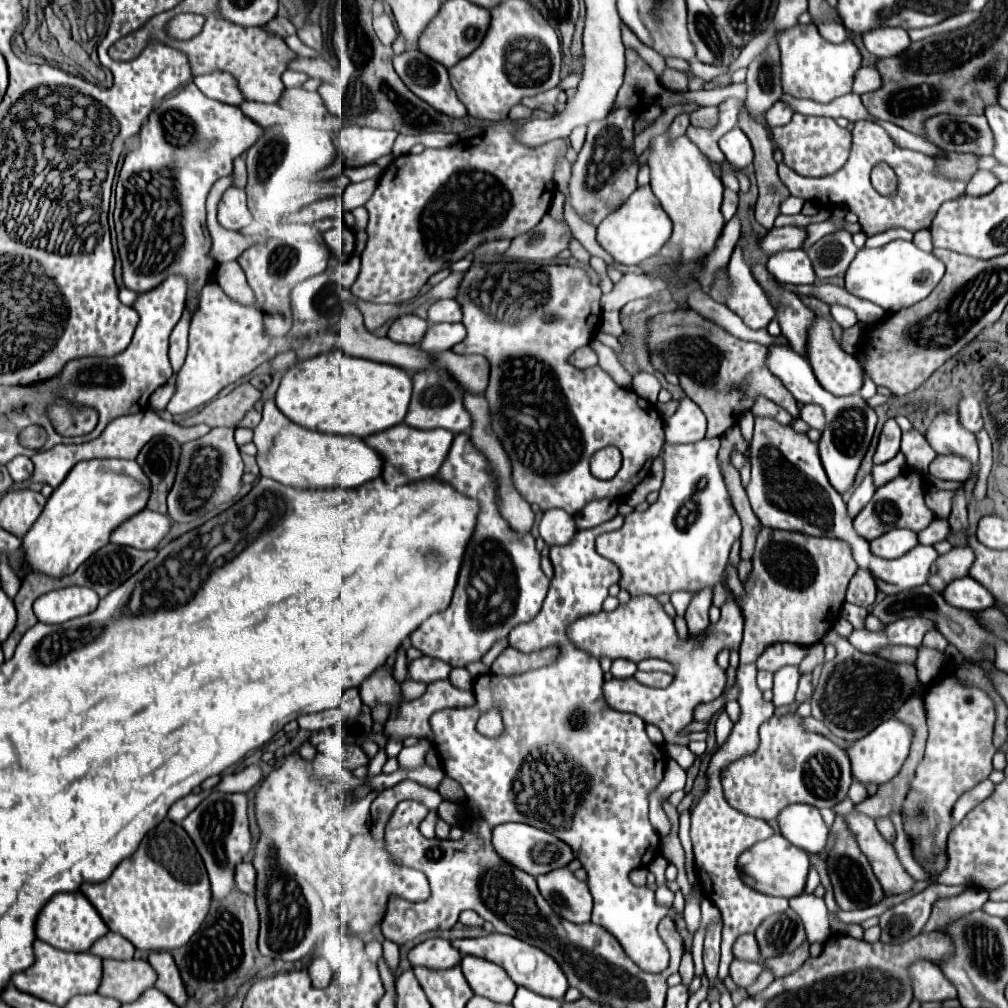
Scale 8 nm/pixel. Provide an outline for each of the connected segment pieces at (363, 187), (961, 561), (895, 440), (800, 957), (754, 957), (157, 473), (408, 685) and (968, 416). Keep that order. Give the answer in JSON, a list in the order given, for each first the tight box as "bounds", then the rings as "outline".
[{"bounds":[342,180,378,210],"outline":[[[364,180],[358,184],[350,184],[342,196],[344,210],[354,210],[358,206],[364,206],[364,202],[372,196],[378,180]]]},{"bounds":[928,546,976,590],"outline":[[[962,546],[962,548],[952,548],[948,554],[938,556],[936,564],[932,566],[928,584],[934,590],[944,590],[952,580],[964,578],[968,576],[968,570],[972,568],[976,556],[974,550],[970,546]]]},{"bounds":[874,420,902,464],"outline":[[[888,420],[880,434],[880,442],[874,454],[874,464],[884,464],[890,458],[894,458],[900,450],[902,431],[900,426],[896,424],[896,420]]]},{"bounds":[764,942,808,978],"outline":[[[808,942],[800,944],[794,952],[780,954],[780,956],[776,956],[776,958],[768,958],[768,960],[764,962],[764,966],[770,968],[776,978],[780,978],[780,976],[786,976],[786,974],[794,972],[796,968],[800,968],[800,964],[804,964],[806,958],[808,958]]]},{"bounds":[734,934,762,962],"outline":[[[744,934],[736,940],[734,944],[734,956],[740,960],[752,960],[752,962],[762,962],[760,958],[760,948],[756,946],[754,934]]]},{"bounds":[136,436,182,514],"outline":[[[170,436],[152,438],[138,454],[136,462],[152,480],[152,496],[148,500],[148,510],[166,514],[166,496],[172,490],[176,478],[176,466],[180,460],[182,444]]]},{"bounds":[400,678,426,702],"outline":[[[406,678],[406,682],[400,686],[402,688],[402,694],[400,694],[400,700],[402,702],[410,702],[410,700],[416,700],[424,694],[426,690],[426,684],[420,684],[420,682],[412,682],[410,678]]]},{"bounds":[958,396,982,432],"outline":[[[964,396],[960,400],[960,406],[958,406],[958,414],[960,414],[960,422],[966,430],[970,432],[978,432],[982,428],[982,414],[980,414],[980,402],[976,402],[976,398],[970,396]]]}]

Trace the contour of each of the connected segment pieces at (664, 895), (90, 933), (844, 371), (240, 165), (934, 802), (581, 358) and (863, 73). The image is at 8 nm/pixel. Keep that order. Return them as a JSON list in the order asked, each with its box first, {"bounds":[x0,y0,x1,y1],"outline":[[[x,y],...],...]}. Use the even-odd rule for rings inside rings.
[{"bounds":[656,884,674,908],"outline":[[[658,884],[658,888],[656,888],[656,902],[658,902],[660,906],[672,908],[672,902],[674,902],[674,892],[670,892],[664,884]]]},{"bounds":[36,890,108,952],"outline":[[[80,890],[56,894],[36,920],[36,938],[68,952],[88,952],[90,946],[104,934],[108,934],[108,926],[104,926],[104,920],[100,914],[96,914],[96,908],[88,902],[88,898],[84,898]]]},{"bounds":[808,318,864,396],"outline":[[[818,318],[816,326],[812,326],[810,330],[810,338],[808,338],[808,362],[818,378],[818,382],[822,384],[824,390],[828,390],[834,396],[850,396],[850,394],[858,394],[862,384],[864,384],[864,370],[860,366],[860,362],[856,360],[856,356],[846,354],[838,340],[832,338],[832,330],[828,320]]]},{"bounds":[234,156,246,186],"outline":[[[238,156],[234,160],[234,176],[236,176],[234,186],[244,186],[246,184],[246,160],[244,160],[244,156]]]},{"bounds":[904,676,994,860],"outline":[[[942,676],[924,694],[928,714],[926,754],[916,770],[908,798],[904,802],[904,828],[908,836],[922,836],[922,854],[932,860],[946,846],[950,834],[950,810],[954,802],[992,772],[994,704],[986,692],[966,688],[950,676]]]},{"bounds":[570,346,598,370],"outline":[[[584,346],[584,348],[576,350],[576,354],[570,356],[570,362],[572,362],[572,366],[584,370],[584,368],[596,366],[598,364],[598,356],[596,356],[596,352],[590,346]]]},{"bounds":[852,66,882,94],"outline":[[[862,66],[862,68],[856,72],[852,92],[854,92],[854,94],[872,92],[872,90],[878,90],[878,88],[880,88],[880,84],[882,84],[882,80],[880,80],[880,74],[876,72],[876,68]]]}]

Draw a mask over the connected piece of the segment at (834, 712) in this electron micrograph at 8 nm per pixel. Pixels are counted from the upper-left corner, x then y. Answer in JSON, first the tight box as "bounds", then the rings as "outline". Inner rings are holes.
{"bounds":[812,630,918,740],"outline":[[[836,630],[822,638],[836,648],[836,658],[822,668],[820,682],[812,696],[812,716],[822,720],[832,734],[844,740],[860,740],[880,722],[892,718],[896,710],[914,694],[918,686],[916,666],[908,662],[892,662],[878,654],[862,654]]]}

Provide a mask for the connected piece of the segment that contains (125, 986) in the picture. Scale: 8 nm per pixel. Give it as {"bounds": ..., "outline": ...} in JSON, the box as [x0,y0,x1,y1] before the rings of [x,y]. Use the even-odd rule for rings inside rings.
{"bounds":[98,960,156,1002],"outline":[[[104,960],[104,978],[102,984],[98,988],[98,992],[102,996],[110,996],[110,998],[118,998],[120,1002],[136,1002],[136,998],[140,998],[140,994],[144,994],[144,990],[152,988],[156,984],[156,970],[152,970],[152,966],[146,960]]]}

